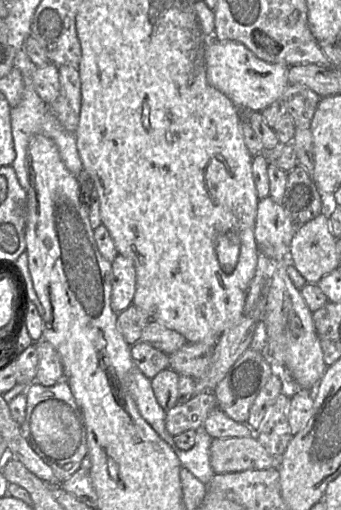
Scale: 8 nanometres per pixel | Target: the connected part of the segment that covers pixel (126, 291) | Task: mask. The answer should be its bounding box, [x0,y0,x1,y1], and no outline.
[111,254,136,314]

